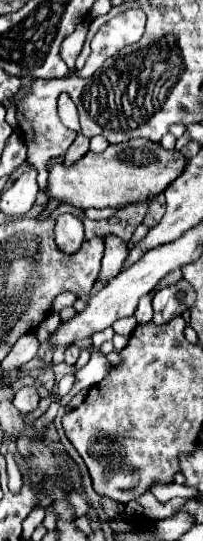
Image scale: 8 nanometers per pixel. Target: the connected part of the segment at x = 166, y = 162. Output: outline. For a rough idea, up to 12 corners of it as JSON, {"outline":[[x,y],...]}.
{"outline":[[147,139],[49,169],[45,195],[77,209],[127,207],[187,165]]}

